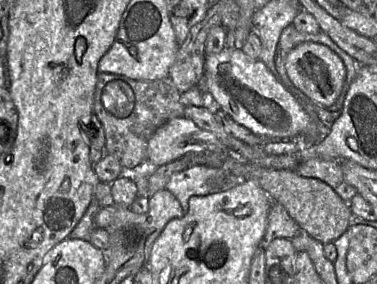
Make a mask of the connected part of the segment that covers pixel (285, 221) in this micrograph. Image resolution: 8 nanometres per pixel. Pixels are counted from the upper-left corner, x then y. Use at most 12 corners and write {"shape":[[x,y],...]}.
{"shape":[[273,202],[260,243],[265,250],[276,238],[291,240],[302,229]]}

